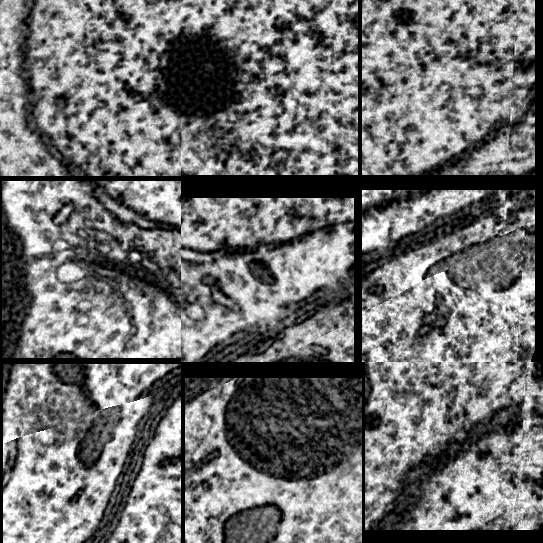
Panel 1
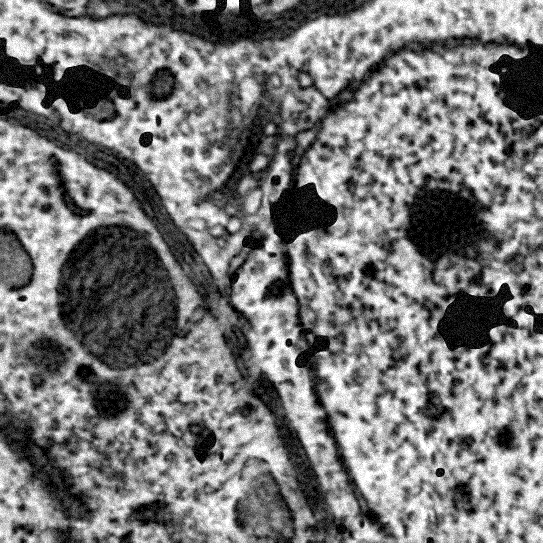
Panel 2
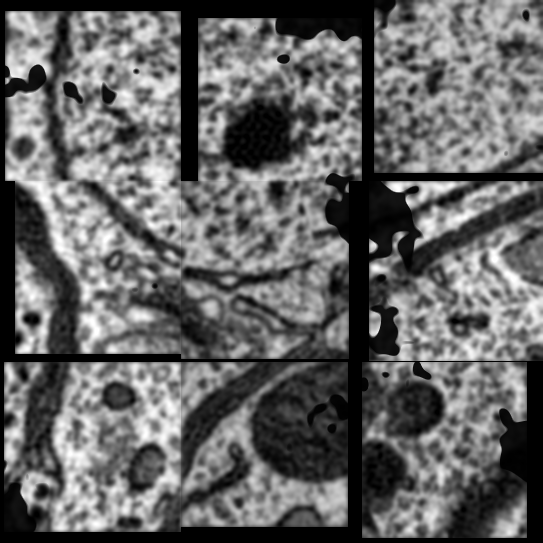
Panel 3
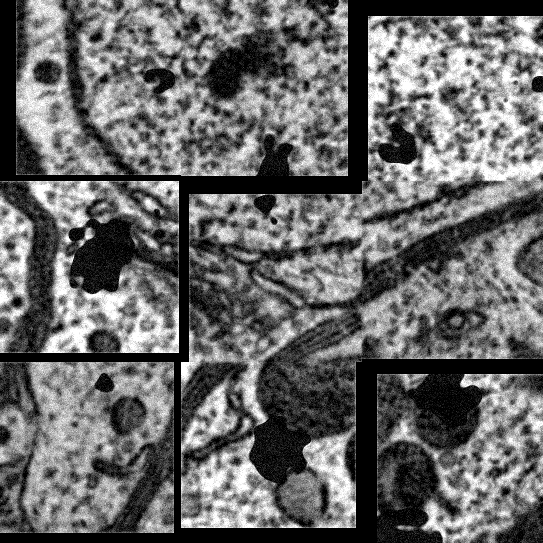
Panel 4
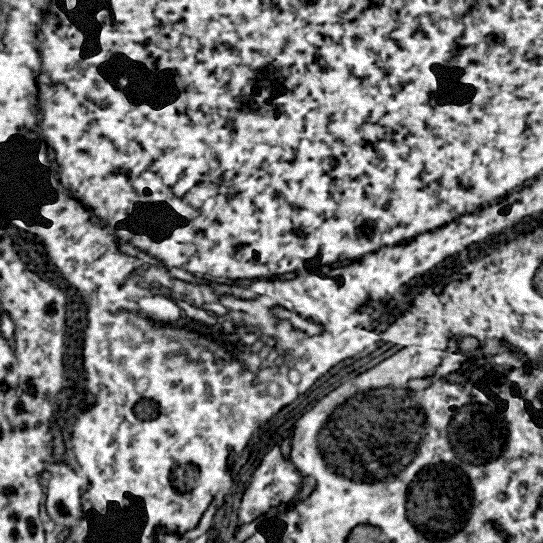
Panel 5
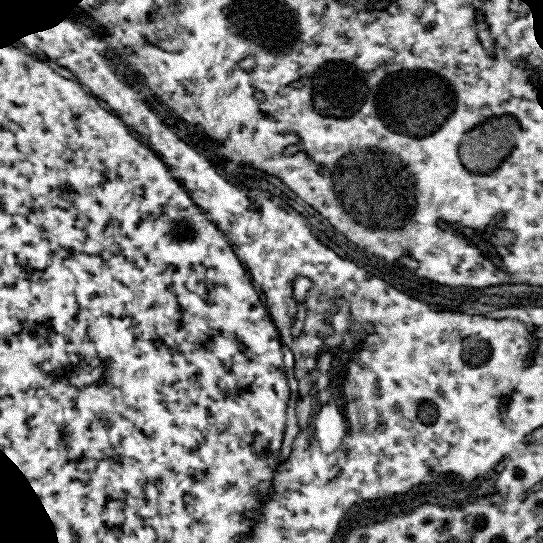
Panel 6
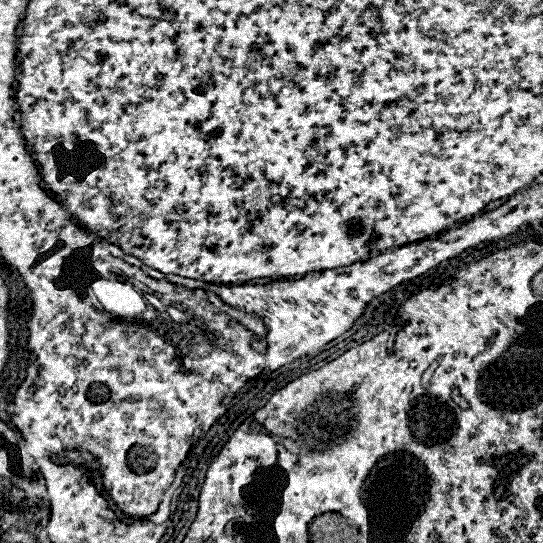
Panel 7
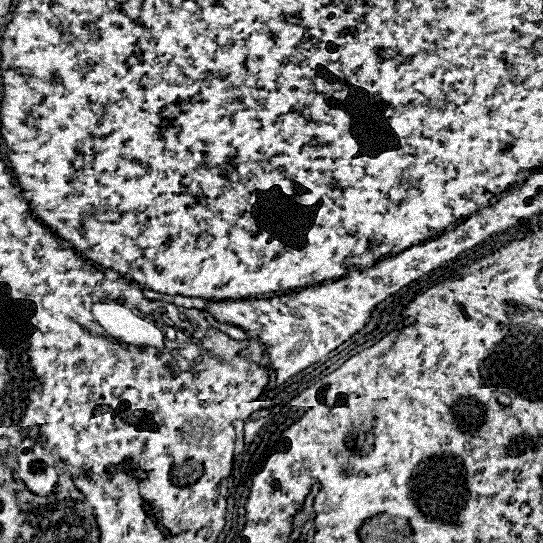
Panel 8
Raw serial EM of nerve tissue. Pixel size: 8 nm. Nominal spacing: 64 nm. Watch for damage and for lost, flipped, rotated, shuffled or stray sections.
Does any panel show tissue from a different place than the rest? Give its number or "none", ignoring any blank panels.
none

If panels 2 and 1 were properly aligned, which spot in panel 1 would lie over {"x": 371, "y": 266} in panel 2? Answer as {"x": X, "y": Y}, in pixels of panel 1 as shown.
{"x": 237, "y": 150}

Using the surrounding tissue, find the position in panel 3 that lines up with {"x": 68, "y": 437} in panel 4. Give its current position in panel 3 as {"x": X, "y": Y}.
{"x": 89, "y": 491}

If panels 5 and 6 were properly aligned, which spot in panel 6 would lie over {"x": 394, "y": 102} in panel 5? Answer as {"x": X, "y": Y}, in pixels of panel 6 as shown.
{"x": 55, "y": 246}

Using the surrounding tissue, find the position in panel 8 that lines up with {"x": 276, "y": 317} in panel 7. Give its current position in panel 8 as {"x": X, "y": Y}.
{"x": 279, "y": 327}

